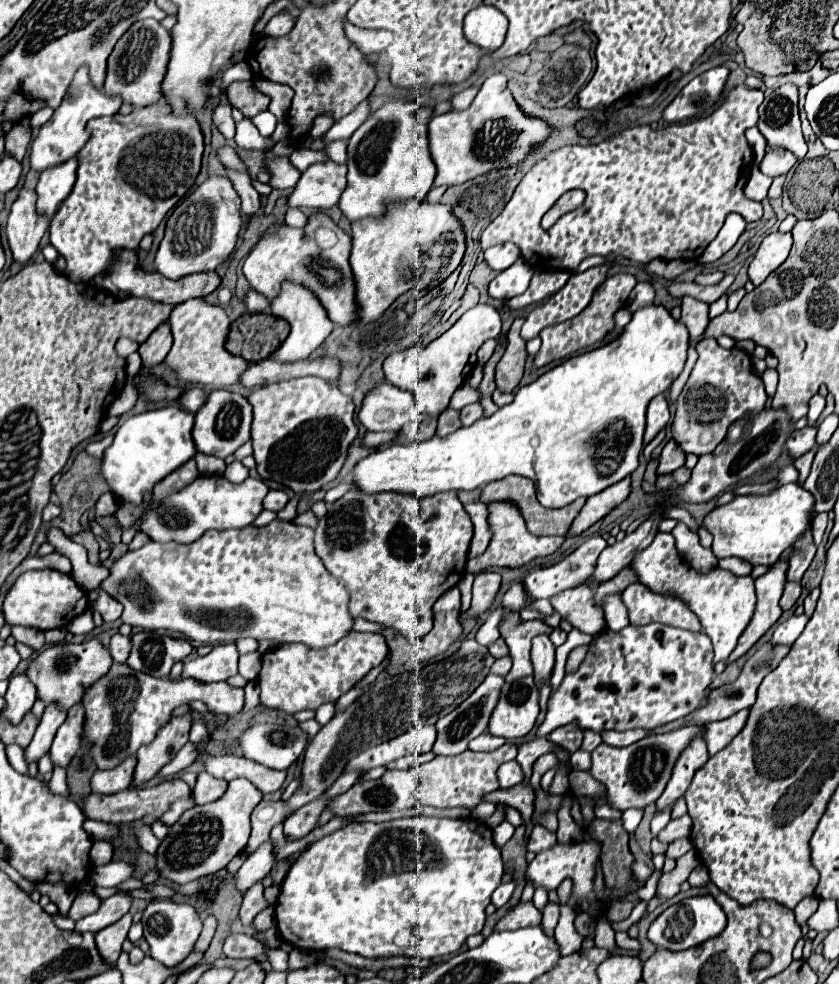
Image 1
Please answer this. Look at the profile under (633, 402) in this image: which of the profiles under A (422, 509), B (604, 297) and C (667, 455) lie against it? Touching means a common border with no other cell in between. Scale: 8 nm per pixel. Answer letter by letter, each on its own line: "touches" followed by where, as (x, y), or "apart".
A: touches (404, 494)
B: touches (574, 356)
C: apart

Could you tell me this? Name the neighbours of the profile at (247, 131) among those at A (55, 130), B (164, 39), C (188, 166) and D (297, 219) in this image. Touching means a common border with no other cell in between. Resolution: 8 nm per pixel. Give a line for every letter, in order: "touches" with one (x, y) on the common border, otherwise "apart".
A: apart
B: apart
C: apart
D: apart

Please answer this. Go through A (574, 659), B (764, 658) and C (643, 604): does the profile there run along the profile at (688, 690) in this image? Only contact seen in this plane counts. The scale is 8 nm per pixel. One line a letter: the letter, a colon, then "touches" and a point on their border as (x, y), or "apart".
A: touches (580, 662)
B: touches (686, 716)
C: touches (666, 625)

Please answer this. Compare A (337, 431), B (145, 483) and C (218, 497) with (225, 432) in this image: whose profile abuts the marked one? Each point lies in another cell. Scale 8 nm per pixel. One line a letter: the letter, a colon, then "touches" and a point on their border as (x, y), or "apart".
A: touches (251, 417)
B: touches (192, 436)
C: apart

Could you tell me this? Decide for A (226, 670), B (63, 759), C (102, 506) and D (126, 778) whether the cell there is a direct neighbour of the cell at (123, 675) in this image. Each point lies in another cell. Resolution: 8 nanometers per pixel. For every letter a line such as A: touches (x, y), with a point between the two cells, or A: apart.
A: touches (201, 681)
B: touches (84, 720)
C: apart
D: touches (116, 765)

